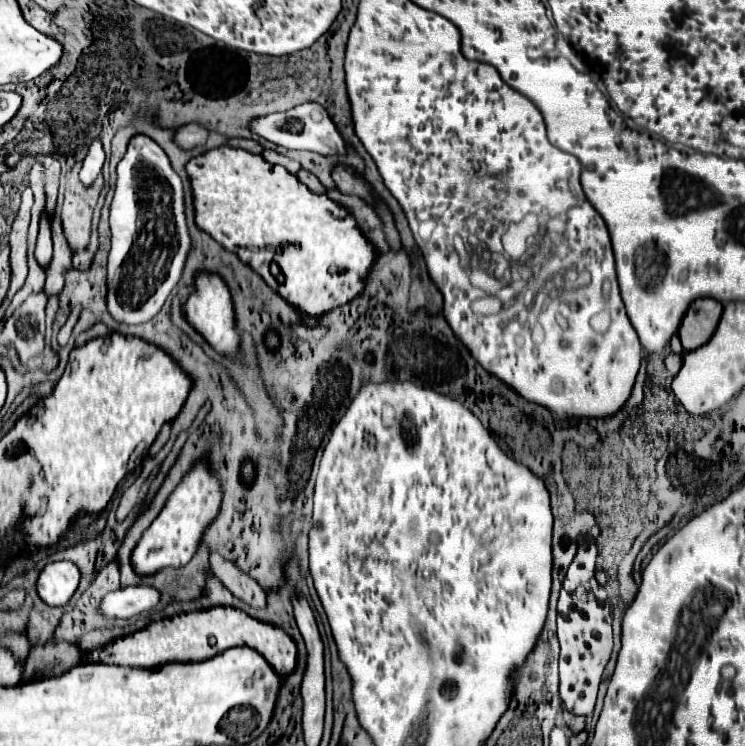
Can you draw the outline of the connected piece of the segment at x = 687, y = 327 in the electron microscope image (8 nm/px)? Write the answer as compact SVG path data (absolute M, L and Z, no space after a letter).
M699 298L689 306L681 326L679 326L679 338L683 348L695 350L701 348L715 332L719 318L723 314L723 304L715 302L711 298Z

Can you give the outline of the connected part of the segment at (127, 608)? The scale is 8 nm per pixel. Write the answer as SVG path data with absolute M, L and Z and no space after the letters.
M129 586L117 592L109 592L99 604L99 614L105 618L127 620L151 610L153 606L157 606L157 602L159 594L151 586Z

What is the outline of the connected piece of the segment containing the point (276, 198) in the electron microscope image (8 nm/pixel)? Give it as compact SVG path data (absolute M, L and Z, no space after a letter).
M219 146L191 158L185 164L185 170L191 180L195 224L223 248L235 252L241 262L251 266L265 284L279 292L291 306L311 316L323 316L361 294L363 280L373 264L373 246L361 238L361 230L353 226L353 218L349 218L331 198L313 194L283 166L269 164L263 156L231 146Z

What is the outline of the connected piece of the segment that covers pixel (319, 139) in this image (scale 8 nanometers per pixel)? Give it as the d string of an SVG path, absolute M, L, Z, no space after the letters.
M315 102L299 104L287 112L277 112L277 114L269 114L263 118L255 118L251 122L251 130L257 136L263 136L277 146L285 146L285 148L293 148L293 150L309 150L309 152L317 152L321 156L333 156L333 154L347 152L345 140L337 132L327 110Z

